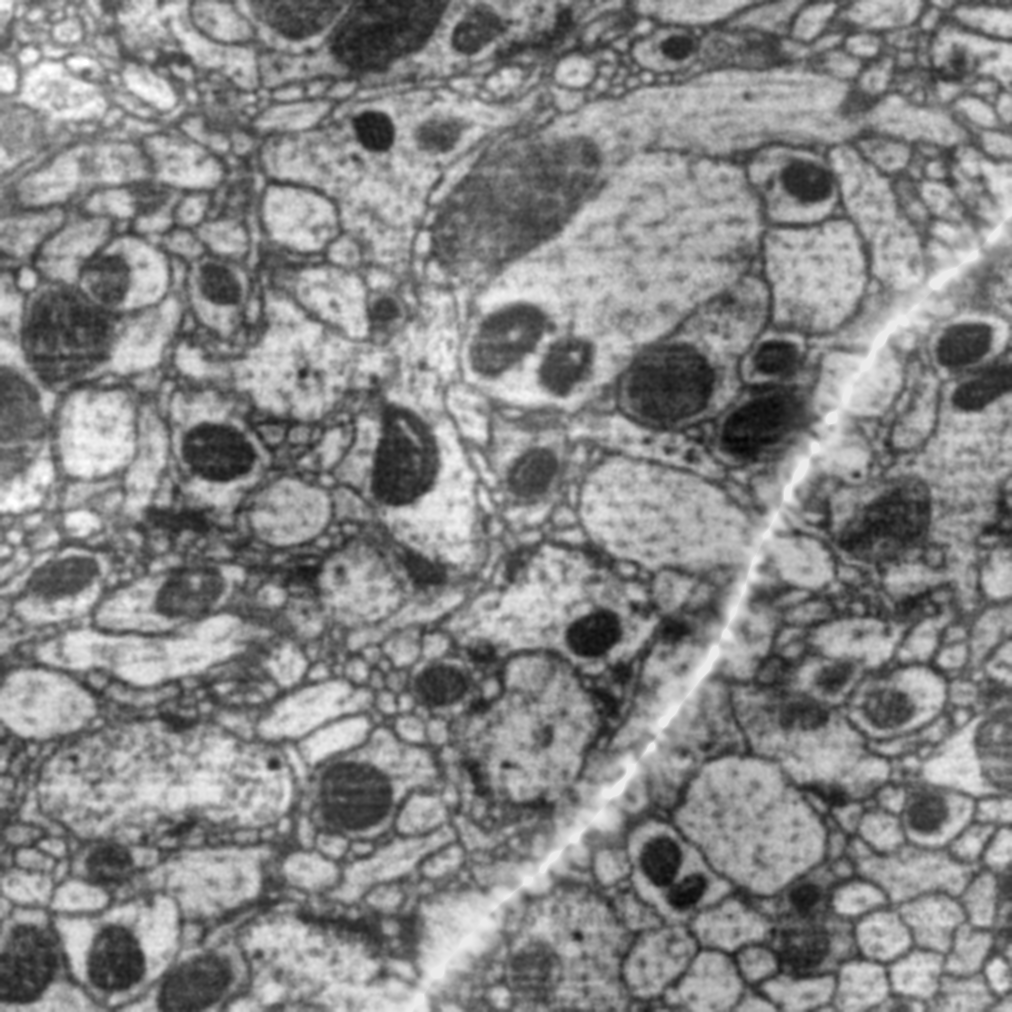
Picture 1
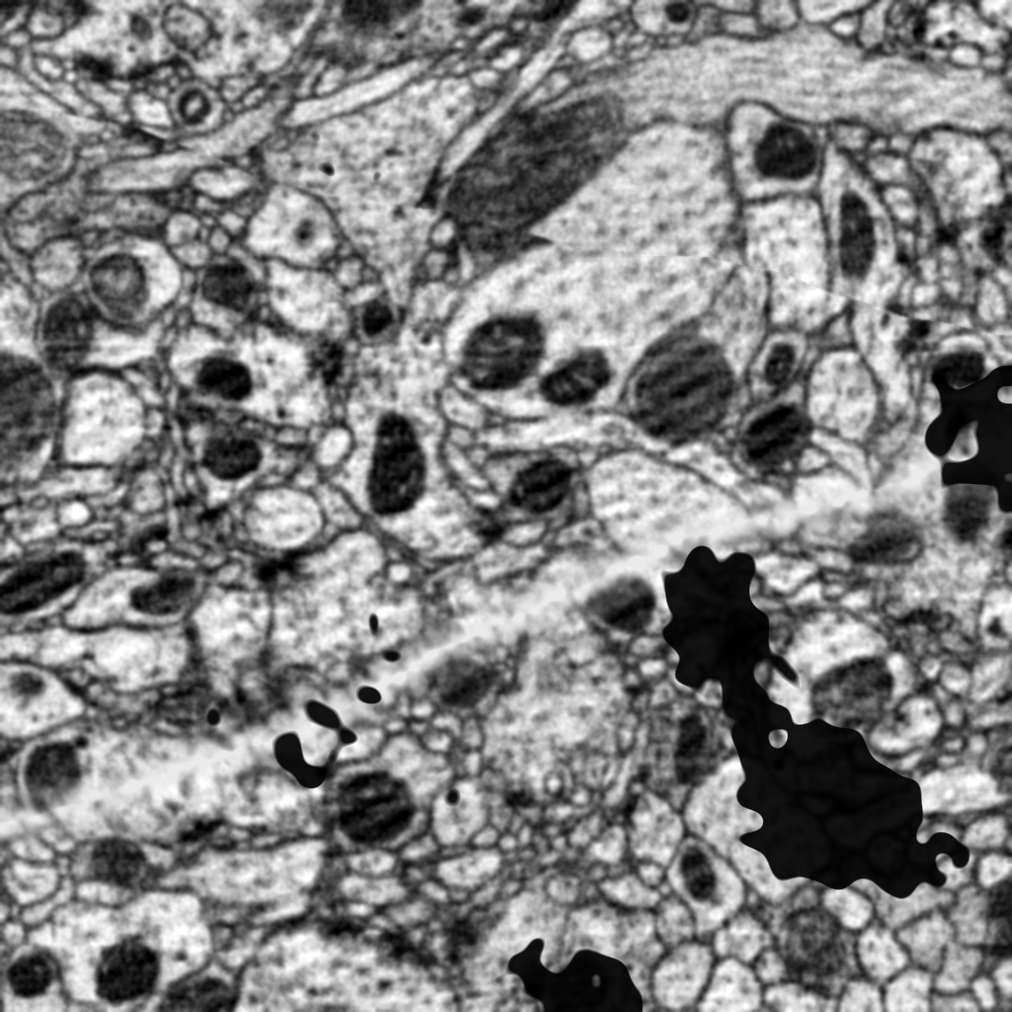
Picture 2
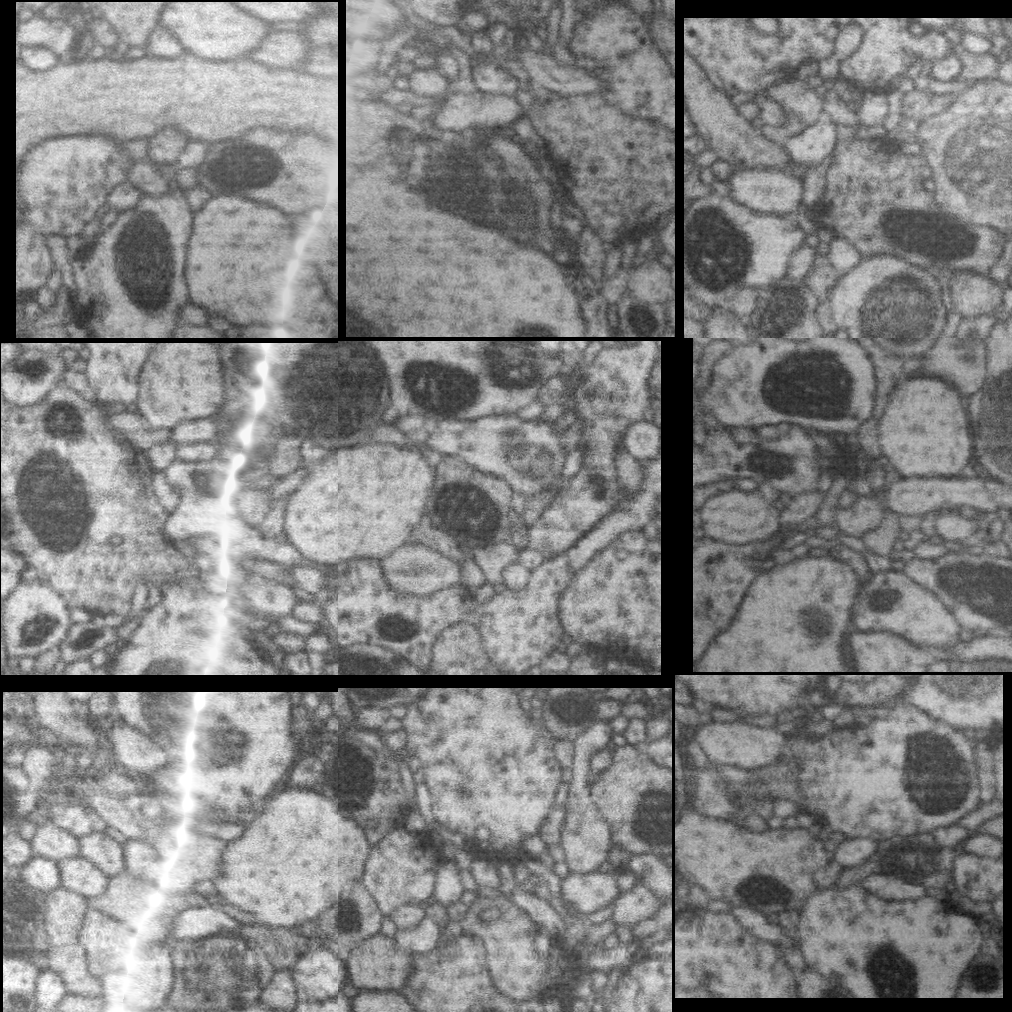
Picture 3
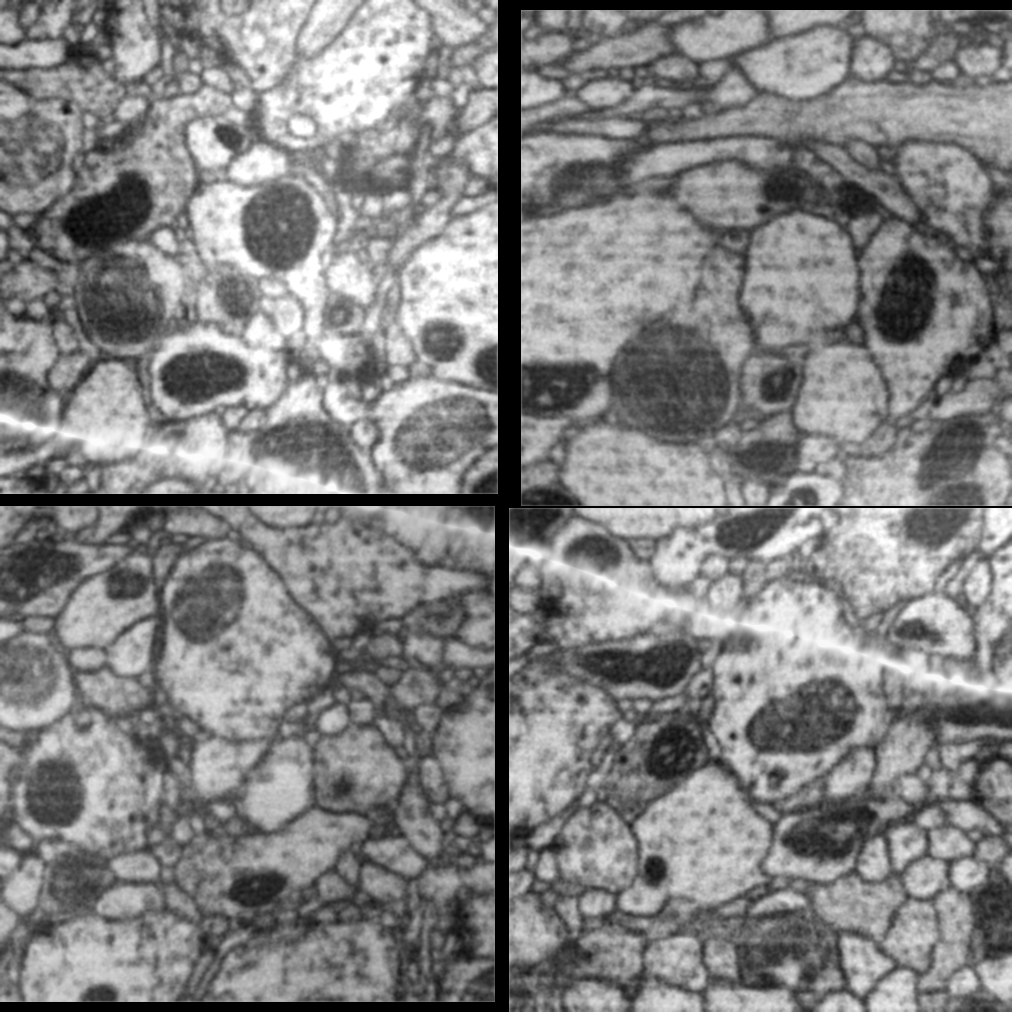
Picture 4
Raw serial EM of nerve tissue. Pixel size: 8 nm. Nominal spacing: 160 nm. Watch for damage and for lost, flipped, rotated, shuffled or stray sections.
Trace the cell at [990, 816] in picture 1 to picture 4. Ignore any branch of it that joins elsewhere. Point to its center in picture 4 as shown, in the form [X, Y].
[950, 843]

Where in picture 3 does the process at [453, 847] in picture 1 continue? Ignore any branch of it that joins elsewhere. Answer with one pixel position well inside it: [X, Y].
[588, 894]

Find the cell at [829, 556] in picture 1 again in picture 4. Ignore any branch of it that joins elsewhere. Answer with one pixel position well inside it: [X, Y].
[727, 591]

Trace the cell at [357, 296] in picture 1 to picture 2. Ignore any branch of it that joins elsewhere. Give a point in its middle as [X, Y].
[308, 299]

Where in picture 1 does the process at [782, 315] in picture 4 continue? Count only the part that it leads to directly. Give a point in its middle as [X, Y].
[817, 273]

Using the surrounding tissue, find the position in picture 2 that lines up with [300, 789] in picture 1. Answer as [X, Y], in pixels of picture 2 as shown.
[324, 796]

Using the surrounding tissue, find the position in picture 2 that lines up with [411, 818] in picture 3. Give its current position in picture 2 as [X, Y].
[634, 782]

